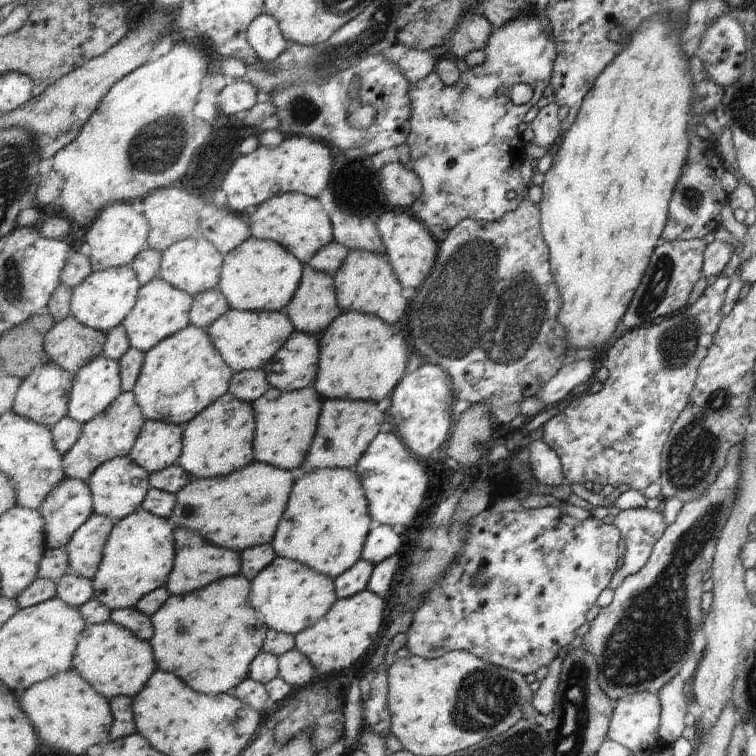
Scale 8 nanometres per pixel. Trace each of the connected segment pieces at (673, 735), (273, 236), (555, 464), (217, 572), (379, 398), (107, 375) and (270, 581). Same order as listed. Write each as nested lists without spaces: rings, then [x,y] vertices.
[[[702,653],[696,654],[695,658],[691,658],[691,662],[687,662],[687,666],[683,666],[683,670],[679,670],[679,676],[673,678],[669,684],[665,684],[661,690],[657,690],[659,702],[661,702],[661,720],[659,726],[659,738],[661,746],[674,746],[675,740],[681,736],[683,732],[683,716],[687,712],[687,704],[684,695],[690,691],[691,685],[689,681],[696,669],[696,664]]]
[[[277,194],[269,198],[263,205],[250,211],[245,219],[249,221],[252,236],[259,240],[277,241],[281,246],[286,247],[291,254],[308,266],[311,259],[319,253],[319,250],[334,242],[334,222],[330,214],[325,212],[323,204],[306,194]]]
[[[537,434],[526,444],[530,452],[530,468],[534,478],[545,485],[559,486],[566,482],[559,455]]]
[[[175,528],[176,558],[174,570],[170,574],[166,587],[172,595],[189,594],[201,590],[205,586],[221,580],[242,574],[242,553],[225,547],[217,546],[197,534],[195,530]]]
[[[343,312],[320,336],[322,357],[315,389],[323,400],[373,400],[380,405],[389,403],[394,388],[405,377],[405,368],[409,368],[404,332],[403,326],[391,325],[375,314]]]
[[[101,355],[74,375],[68,416],[87,424],[109,409],[121,393],[120,361]]]
[[[279,556],[257,578],[252,580],[252,586],[250,603],[255,610],[258,610],[259,615],[264,618],[267,626],[270,629],[293,635],[315,626],[317,622],[327,616],[331,607],[339,599],[333,578],[321,574],[321,572],[313,570],[311,567],[296,560]]]

